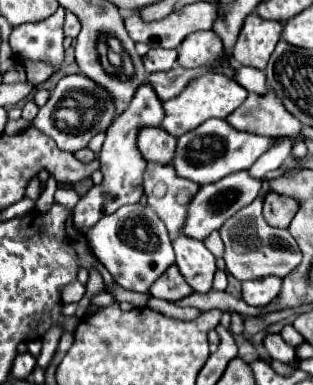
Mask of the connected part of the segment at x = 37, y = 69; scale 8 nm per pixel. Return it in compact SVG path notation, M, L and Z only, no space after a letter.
M25 64L25 72L27 72L27 80L39 86L53 74L53 68L45 64Z

